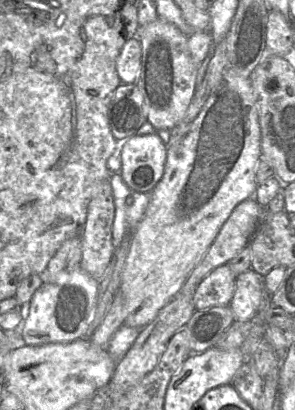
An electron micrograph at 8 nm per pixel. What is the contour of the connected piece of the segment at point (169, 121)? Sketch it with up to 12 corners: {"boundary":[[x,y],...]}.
{"boundary":[[161,18],[139,26],[136,87],[147,121],[171,130],[199,66],[188,37]]}

